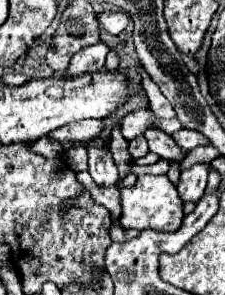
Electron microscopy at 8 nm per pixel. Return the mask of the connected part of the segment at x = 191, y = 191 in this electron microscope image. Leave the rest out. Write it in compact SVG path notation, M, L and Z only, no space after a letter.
M192 165L190 169L182 171L180 183L178 183L178 193L180 199L186 201L198 201L204 195L206 189L206 177L208 177L208 165Z

